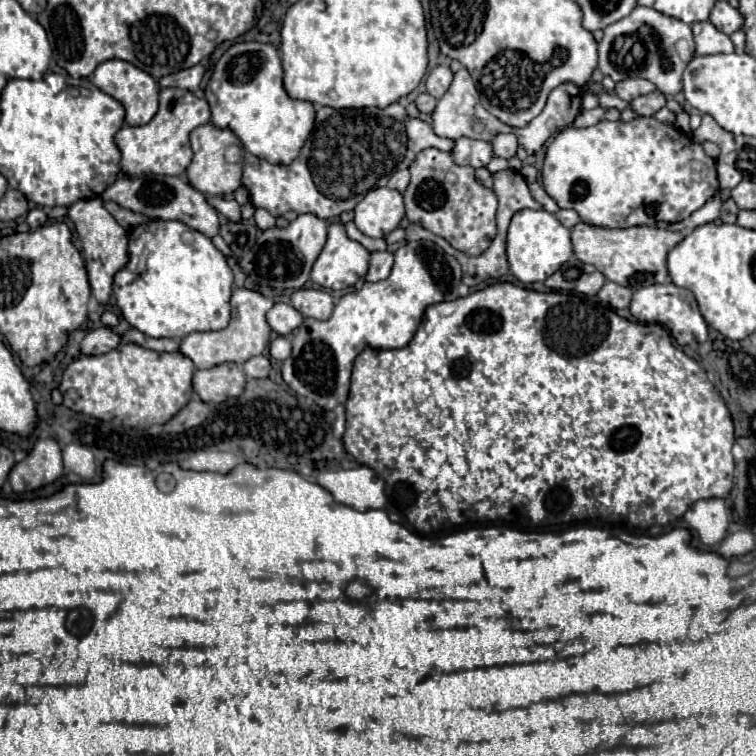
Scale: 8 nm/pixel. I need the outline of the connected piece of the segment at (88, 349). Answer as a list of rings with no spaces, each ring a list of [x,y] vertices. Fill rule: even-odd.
[[[103,326],[97,330],[91,330],[85,340],[81,342],[81,354],[105,354],[121,344],[121,336],[115,334],[111,328]]]

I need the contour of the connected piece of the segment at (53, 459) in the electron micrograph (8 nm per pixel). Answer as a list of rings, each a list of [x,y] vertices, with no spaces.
[[[53,438],[37,440],[25,460],[17,462],[9,472],[9,484],[15,492],[35,490],[55,482],[63,472],[61,446]]]

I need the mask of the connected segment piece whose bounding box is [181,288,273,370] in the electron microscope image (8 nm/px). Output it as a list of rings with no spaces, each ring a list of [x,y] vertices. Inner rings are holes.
[[[233,288],[231,296],[231,322],[227,328],[217,330],[217,332],[191,332],[189,336],[183,338],[181,342],[181,352],[193,360],[193,364],[199,370],[213,368],[221,362],[237,362],[243,364],[251,356],[257,356],[265,350],[271,338],[271,328],[265,320],[267,310],[273,306],[273,300],[263,296],[257,290],[249,288]]]

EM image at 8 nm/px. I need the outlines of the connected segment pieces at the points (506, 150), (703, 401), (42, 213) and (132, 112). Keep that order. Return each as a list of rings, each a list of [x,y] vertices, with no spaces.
[[[497,134],[493,140],[491,140],[491,146],[493,146],[493,152],[495,156],[501,156],[501,158],[511,158],[515,156],[515,150],[517,150],[517,136],[515,134]]]
[[[497,282],[491,284],[483,290],[471,292],[465,298],[457,298],[451,302],[439,302],[439,304],[431,304],[425,310],[423,322],[419,324],[413,340],[399,350],[375,350],[375,348],[365,348],[353,364],[353,376],[351,376],[351,392],[349,398],[345,402],[347,408],[347,428],[343,434],[343,444],[345,450],[359,462],[367,462],[369,468],[377,470],[379,478],[385,480],[385,494],[387,498],[397,504],[397,508],[407,516],[407,520],[413,524],[413,528],[421,534],[431,534],[435,536],[435,532],[455,532],[453,528],[461,528],[461,526],[475,526],[475,522],[479,524],[491,524],[491,522],[501,522],[507,524],[515,530],[529,530],[529,528],[537,528],[537,526],[547,526],[547,524],[555,524],[555,522],[571,522],[571,520],[583,520],[583,518],[601,518],[609,524],[617,524],[617,526],[637,526],[637,514],[641,514],[645,520],[651,522],[673,522],[677,518],[681,518],[685,514],[685,510],[703,498],[725,498],[727,492],[733,486],[733,454],[731,454],[731,446],[735,442],[733,436],[733,420],[731,414],[723,402],[723,398],[719,396],[719,392],[715,390],[715,386],[707,380],[705,370],[699,366],[699,362],[695,362],[693,358],[689,358],[685,352],[681,352],[679,348],[675,348],[669,332],[659,326],[659,324],[639,324],[639,322],[629,322],[627,318],[621,318],[615,310],[611,310],[609,306],[601,304],[595,296],[585,296],[585,294],[575,294],[575,292],[535,292],[535,290],[525,290],[517,284],[511,282]]]
[[[38,207],[32,209],[27,213],[25,222],[31,230],[35,230],[49,221],[48,212],[48,208]]]
[[[107,60],[103,64],[97,66],[97,70],[93,72],[93,78],[91,82],[103,90],[105,94],[113,96],[115,100],[119,100],[125,108],[125,122],[129,126],[139,126],[139,124],[147,124],[155,114],[157,114],[157,100],[159,100],[159,86],[157,86],[157,80],[139,70],[137,66],[125,62],[125,60]]]

